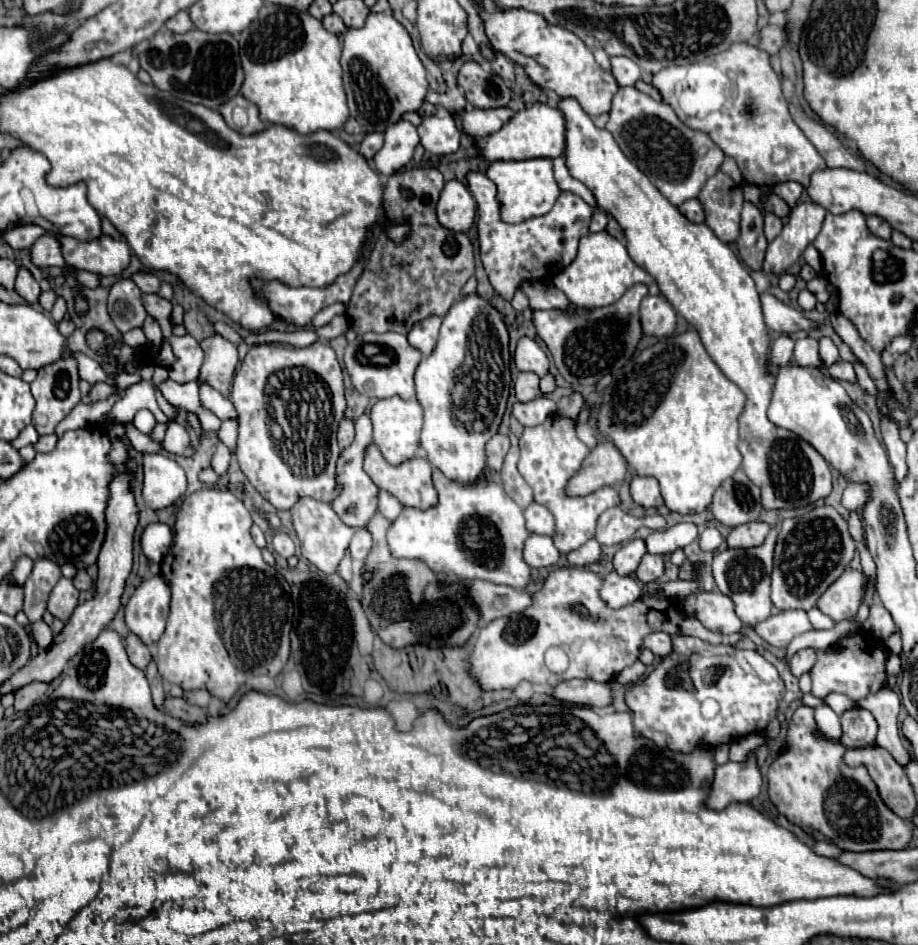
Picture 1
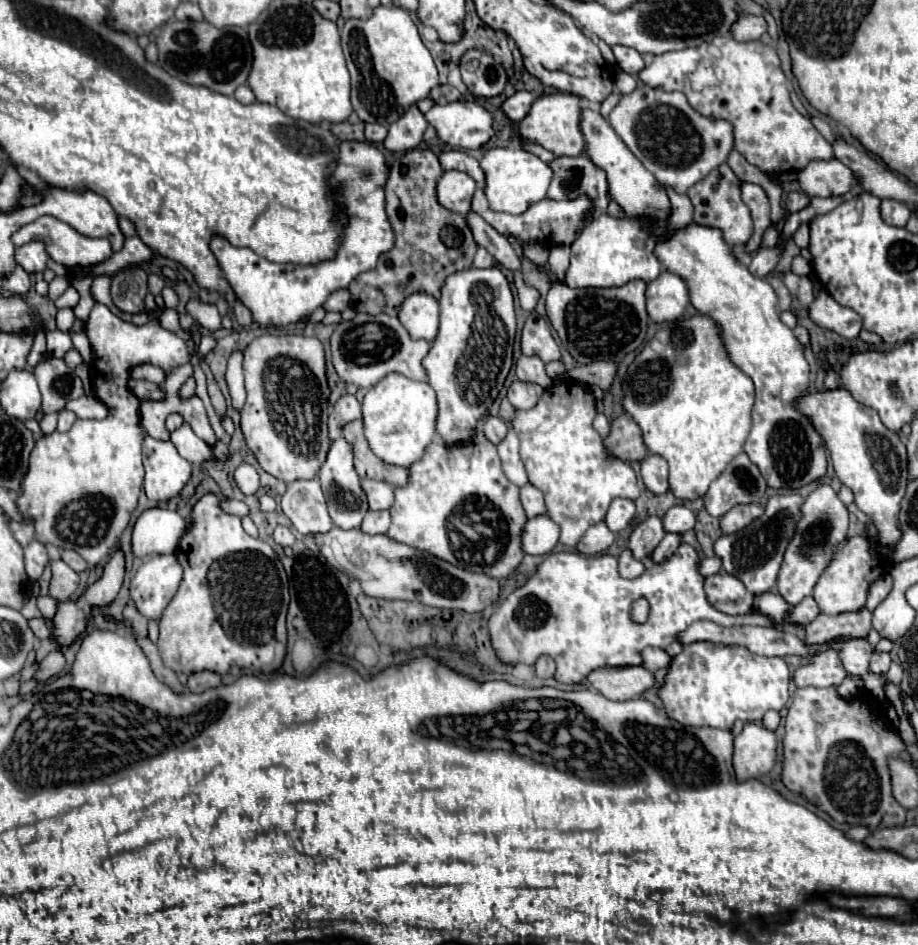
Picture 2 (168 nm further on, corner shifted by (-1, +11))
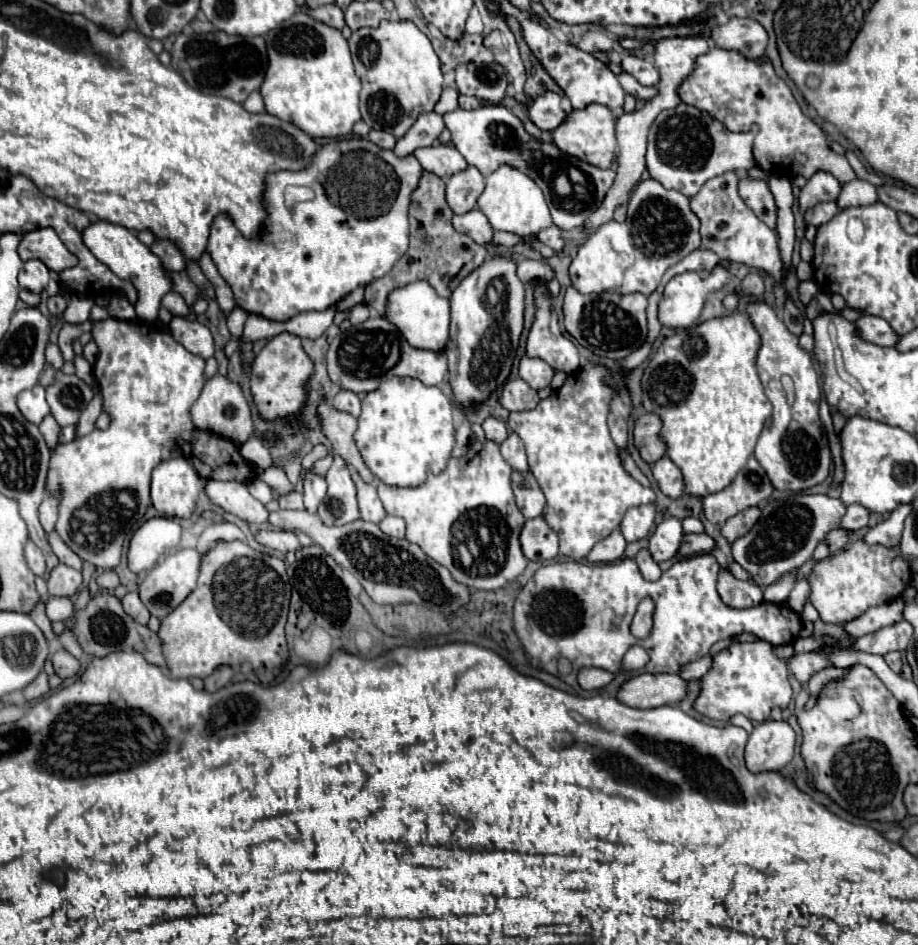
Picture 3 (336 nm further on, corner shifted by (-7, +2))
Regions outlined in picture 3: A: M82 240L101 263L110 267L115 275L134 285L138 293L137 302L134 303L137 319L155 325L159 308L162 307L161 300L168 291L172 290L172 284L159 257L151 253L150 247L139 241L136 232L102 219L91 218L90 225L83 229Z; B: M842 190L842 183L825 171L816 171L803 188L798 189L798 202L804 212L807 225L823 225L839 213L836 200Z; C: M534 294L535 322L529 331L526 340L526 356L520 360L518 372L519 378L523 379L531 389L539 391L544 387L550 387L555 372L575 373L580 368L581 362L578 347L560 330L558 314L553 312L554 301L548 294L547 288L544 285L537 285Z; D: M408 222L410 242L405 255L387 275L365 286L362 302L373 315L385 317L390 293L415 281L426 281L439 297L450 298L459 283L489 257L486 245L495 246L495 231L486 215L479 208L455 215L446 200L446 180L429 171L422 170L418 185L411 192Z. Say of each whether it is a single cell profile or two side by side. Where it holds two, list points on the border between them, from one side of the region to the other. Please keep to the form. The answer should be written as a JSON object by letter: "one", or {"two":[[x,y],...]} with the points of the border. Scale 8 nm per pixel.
{"A":"one","B":{"two":[[835,202],[833,200],[819,202],[803,211]]},"C":{"two":[[525,356],[541,358],[556,371]]},"D":{"two":[[454,214],[451,217],[451,225],[460,233],[466,234],[478,244],[485,246]]}}

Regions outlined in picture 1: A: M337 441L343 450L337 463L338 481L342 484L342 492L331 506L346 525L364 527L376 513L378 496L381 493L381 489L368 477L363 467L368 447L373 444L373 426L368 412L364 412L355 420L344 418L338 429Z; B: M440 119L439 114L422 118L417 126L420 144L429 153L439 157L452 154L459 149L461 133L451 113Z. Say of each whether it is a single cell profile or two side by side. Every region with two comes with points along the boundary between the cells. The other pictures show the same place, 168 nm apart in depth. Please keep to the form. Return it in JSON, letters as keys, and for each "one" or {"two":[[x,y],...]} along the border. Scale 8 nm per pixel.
{"A":{"two":[[355,420],[353,422],[353,439],[343,450]]},"B":"one"}

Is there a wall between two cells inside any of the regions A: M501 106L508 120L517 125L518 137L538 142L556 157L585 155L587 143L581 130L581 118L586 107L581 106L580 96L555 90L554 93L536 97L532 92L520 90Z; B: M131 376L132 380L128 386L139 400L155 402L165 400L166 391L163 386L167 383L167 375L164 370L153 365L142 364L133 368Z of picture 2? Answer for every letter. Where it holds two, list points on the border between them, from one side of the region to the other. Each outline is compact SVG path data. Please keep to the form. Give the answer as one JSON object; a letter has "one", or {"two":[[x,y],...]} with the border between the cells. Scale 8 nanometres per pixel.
{"A":{"two":[[536,97],[527,115],[517,124]]},"B":{"two":[[132,379],[144,378],[159,383],[162,386]]}}

